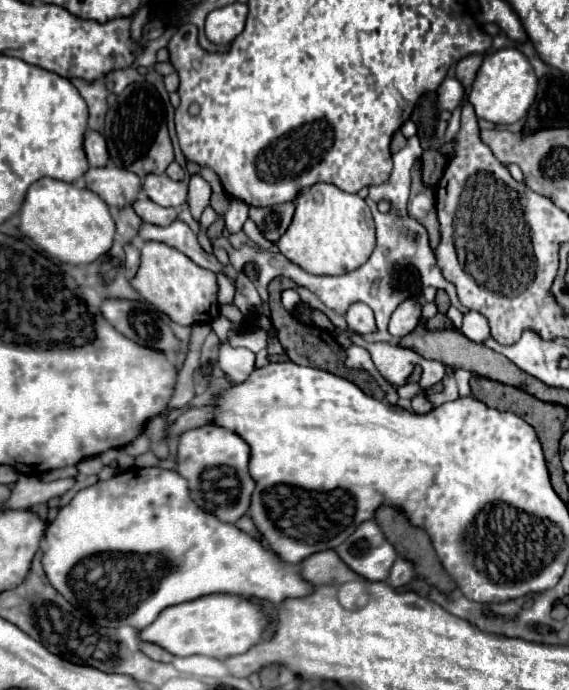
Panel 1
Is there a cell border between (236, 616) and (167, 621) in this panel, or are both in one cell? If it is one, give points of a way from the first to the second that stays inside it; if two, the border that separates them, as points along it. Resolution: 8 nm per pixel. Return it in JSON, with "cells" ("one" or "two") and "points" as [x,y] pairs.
{"cells":"one","points":[[203,621],[179,613]]}

